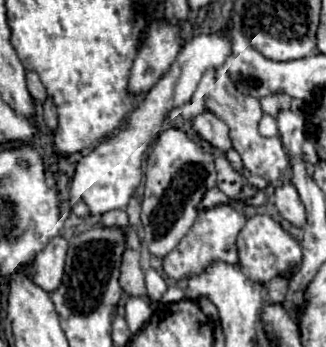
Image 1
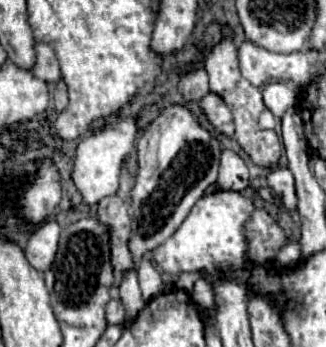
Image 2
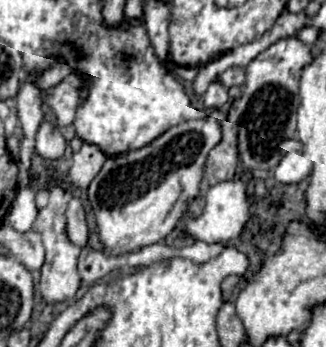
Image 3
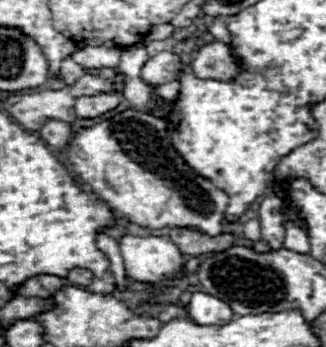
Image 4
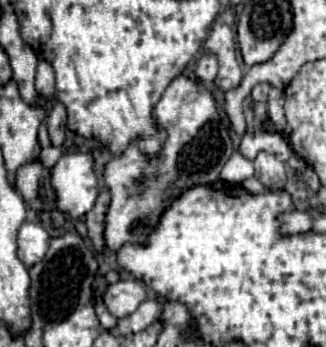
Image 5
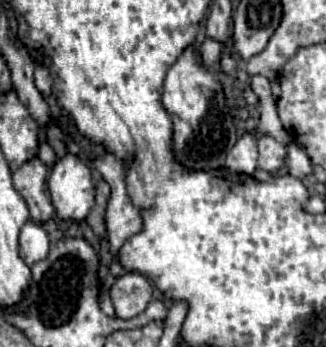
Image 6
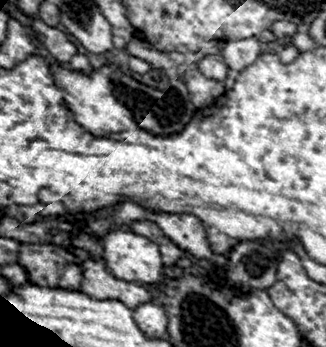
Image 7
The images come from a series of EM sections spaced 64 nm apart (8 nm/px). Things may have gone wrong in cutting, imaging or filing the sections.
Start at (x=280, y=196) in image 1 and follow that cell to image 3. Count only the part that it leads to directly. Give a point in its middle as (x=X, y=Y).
(x=50, y=144)

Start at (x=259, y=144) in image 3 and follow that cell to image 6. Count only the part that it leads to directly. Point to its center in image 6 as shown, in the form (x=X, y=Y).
(x=60, y=314)

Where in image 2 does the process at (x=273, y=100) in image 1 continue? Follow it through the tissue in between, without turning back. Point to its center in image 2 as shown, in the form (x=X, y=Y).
(x=278, y=97)

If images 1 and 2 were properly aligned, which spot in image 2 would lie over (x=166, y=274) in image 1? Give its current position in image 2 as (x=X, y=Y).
(x=161, y=262)

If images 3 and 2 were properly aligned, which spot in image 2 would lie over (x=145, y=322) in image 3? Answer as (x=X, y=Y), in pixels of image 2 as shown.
(x=124, y=41)

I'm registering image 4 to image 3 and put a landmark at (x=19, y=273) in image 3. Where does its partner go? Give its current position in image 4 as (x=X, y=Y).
(x=35, y=69)

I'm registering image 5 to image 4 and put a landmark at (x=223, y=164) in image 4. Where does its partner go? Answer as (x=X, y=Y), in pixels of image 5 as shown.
(x=181, y=245)

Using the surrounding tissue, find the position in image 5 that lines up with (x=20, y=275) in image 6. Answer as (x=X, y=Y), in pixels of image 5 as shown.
(x=13, y=275)

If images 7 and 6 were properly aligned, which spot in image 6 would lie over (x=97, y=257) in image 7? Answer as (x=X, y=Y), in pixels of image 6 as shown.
(x=48, y=165)

